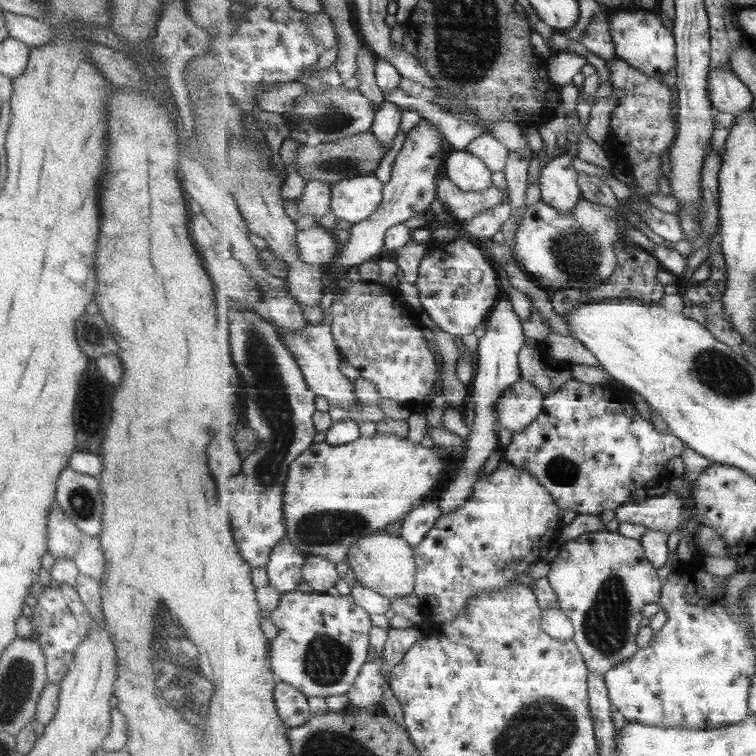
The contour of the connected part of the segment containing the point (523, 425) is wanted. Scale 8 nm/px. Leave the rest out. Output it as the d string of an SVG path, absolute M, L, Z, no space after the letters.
M528 380L514 382L502 392L495 403L497 416L499 416L497 428L507 429L513 436L525 431L529 425L539 419L539 415L543 412L544 400L544 394L532 382Z

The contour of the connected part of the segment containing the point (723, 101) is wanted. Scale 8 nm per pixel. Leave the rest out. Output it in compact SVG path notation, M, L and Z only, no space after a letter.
M727 67L714 68L708 74L708 91L717 112L727 112L737 116L743 111L751 112L754 94Z

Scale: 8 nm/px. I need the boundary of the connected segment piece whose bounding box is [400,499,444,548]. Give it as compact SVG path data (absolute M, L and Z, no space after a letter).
M435 499L420 504L403 520L400 536L413 548L419 546L443 514L442 508Z

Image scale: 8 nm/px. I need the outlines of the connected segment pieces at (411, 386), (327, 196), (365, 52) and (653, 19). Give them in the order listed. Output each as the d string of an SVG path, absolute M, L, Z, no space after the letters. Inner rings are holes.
M341 279L338 285L340 286L338 296L327 314L331 317L332 333L343 358L360 371L360 376L374 383L381 398L392 398L401 405L414 402L426 405L429 398L441 395L439 375L442 362L441 366L437 367L425 339L427 334L430 334L421 329L419 313L403 302L394 288L385 287L380 283L363 281L351 283L347 279ZM425 395L428 395L427 399L421 401L420 396Z
M310 180L305 184L302 195L296 199L297 214L309 214L321 220L332 210L331 184L323 180Z
M360 38L361 49L357 55L357 70L353 78L353 84L361 90L371 104L374 104L376 113L380 111L382 104L386 101L384 91L378 86L376 79L377 54L371 50L365 41Z
M615 10L610 15L610 27L616 44L616 56L643 71L647 76L663 80L663 76L678 66L678 44L674 32L667 30L663 26L663 20L652 10Z

